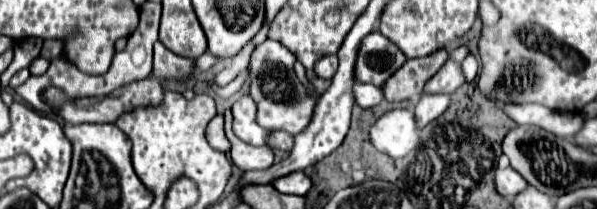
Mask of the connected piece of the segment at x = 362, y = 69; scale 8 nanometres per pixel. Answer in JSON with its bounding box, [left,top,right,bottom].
[355,31,405,87]

